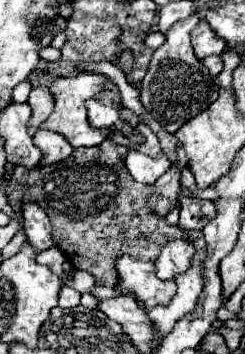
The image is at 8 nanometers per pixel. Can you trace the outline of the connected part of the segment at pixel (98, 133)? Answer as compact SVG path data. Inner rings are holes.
M83 71L79 73L77 77L59 77L55 79L49 89L53 89L53 99L55 99L55 109L53 113L47 117L47 121L41 123L41 129L49 129L49 131L55 131L55 133L61 133L73 149L77 147L95 147L95 145L101 145L109 131L103 131L103 129L93 129L87 121L87 115L85 115L85 101L99 95L103 89L111 87L113 83L105 77L105 75L99 75L99 73L89 73L89 71Z

